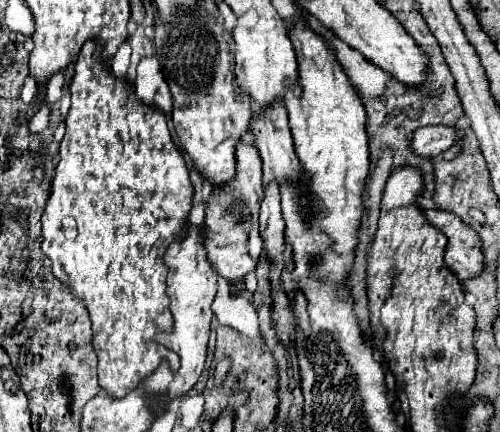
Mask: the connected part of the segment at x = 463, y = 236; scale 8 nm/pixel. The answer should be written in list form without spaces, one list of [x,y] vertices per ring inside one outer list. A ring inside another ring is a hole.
[[[429,209],[425,211],[425,219],[433,223],[443,235],[447,235],[445,247],[445,263],[453,269],[459,279],[471,279],[483,269],[481,257],[481,241],[477,233],[465,225],[453,213]]]

